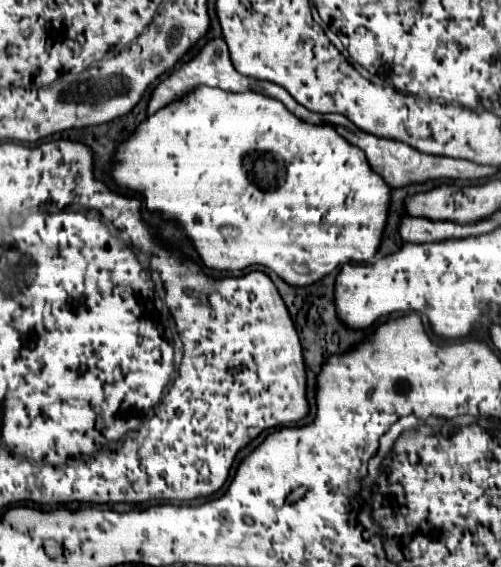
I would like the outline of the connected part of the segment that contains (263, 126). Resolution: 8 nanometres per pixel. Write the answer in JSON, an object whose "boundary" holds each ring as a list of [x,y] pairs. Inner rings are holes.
{"boundary":[[[206,86],[196,88],[180,102],[174,102],[172,106],[166,106],[154,116],[148,116],[136,128],[136,132],[118,148],[112,176],[120,186],[140,192],[144,196],[144,204],[148,210],[152,212],[158,210],[164,218],[178,220],[184,226],[184,232],[192,238],[194,248],[200,254],[204,266],[214,270],[244,270],[250,266],[264,266],[264,268],[272,268],[280,278],[284,278],[292,286],[312,284],[322,276],[330,274],[336,266],[346,262],[364,262],[364,264],[372,262],[380,246],[380,238],[382,238],[382,230],[388,214],[388,202],[390,202],[390,186],[386,186],[386,182],[376,172],[372,172],[364,152],[348,144],[342,136],[338,136],[332,126],[308,124],[296,118],[294,114],[290,114],[282,102],[274,98],[266,98],[256,92],[232,94],[232,92],[206,88]]]}

